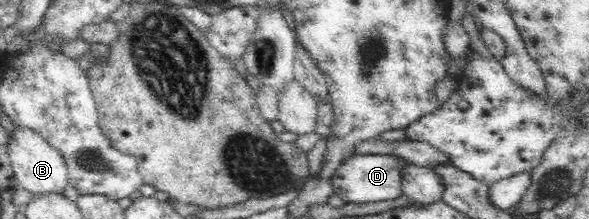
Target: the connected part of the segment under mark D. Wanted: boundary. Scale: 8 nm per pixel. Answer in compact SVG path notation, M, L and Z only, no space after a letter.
M397 153L358 154L344 159L334 169L330 177L330 184L334 196L342 198L346 203L378 203L378 201L394 201L403 195L402 174L410 163Z

